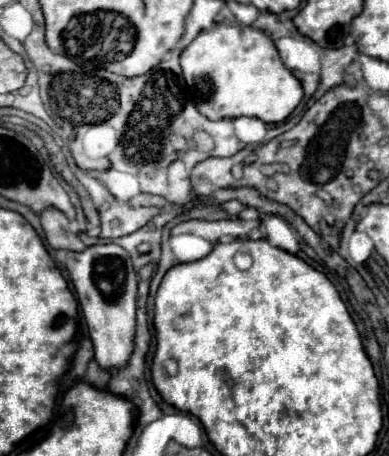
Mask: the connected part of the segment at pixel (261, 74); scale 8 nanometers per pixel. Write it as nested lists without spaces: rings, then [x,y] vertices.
[[[221,22],[211,30],[203,30],[181,52],[181,68],[183,68],[183,78],[191,90],[193,104],[209,120],[253,116],[267,124],[277,124],[277,122],[283,122],[303,98],[303,88],[299,80],[281,64],[279,52],[273,40],[263,30],[257,30],[251,26],[231,26]]]

